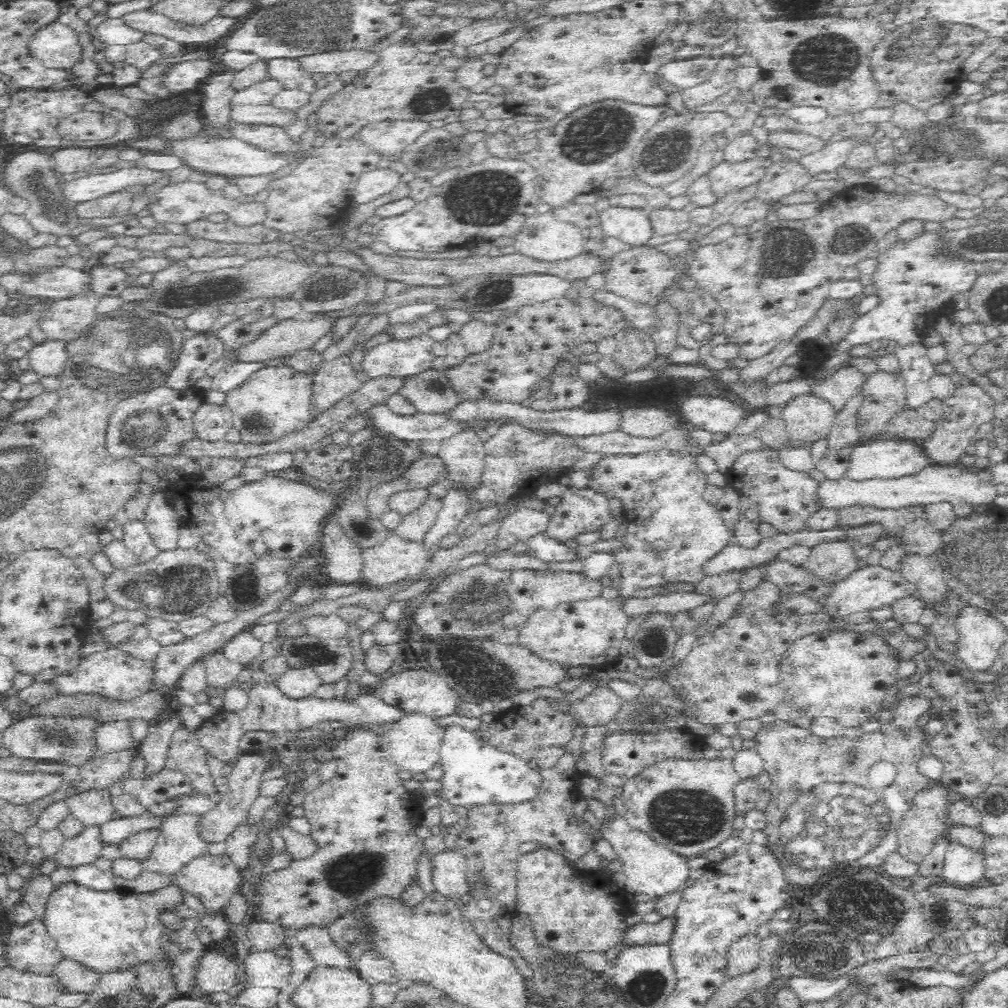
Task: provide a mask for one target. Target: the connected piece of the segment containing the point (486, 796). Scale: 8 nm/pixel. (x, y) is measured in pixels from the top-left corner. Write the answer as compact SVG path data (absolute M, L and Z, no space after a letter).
M458 724L443 728L440 748L444 775L441 778L443 789L437 795L455 807L486 803L514 804L530 800L540 792L543 781L534 767L515 754L494 748L485 738L478 739L472 731Z

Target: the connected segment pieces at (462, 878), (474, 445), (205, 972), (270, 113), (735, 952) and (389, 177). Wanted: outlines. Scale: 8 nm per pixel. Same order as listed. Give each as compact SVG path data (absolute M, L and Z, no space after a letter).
M447 850L438 853L429 861L435 891L453 900L466 899L469 891L467 858L455 850Z
M464 428L456 434L440 441L440 457L446 461L449 468L448 482L468 482L473 480L476 488L482 484L478 482L485 466L485 446L476 435L476 430Z
M204 952L196 962L197 992L206 996L210 992L224 992L236 986L236 976L243 978L243 972L233 952Z
M272 103L264 105L256 104L231 104L231 118L240 124L271 124L272 126L284 126L293 120L296 114L292 111L284 111L276 108Z
M756 932L734 940L727 954L727 974L735 978L754 970L761 961L761 942Z
M372 170L364 172L354 188L352 200L356 204L371 202L374 198L380 198L388 194L398 185L398 174L392 170Z

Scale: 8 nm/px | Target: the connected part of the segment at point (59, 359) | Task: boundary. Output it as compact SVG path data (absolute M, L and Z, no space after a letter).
M63 340L44 341L26 354L29 357L29 368L38 376L60 377L64 372L70 354Z

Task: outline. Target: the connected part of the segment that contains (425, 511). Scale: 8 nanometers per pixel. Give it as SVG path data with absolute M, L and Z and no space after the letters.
M430 494L426 502L418 510L403 517L403 520L393 532L404 541L424 541L427 532L437 519L441 506L441 499Z

